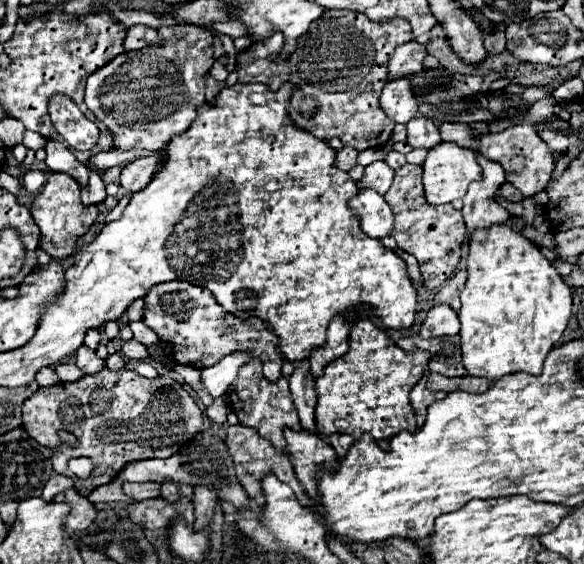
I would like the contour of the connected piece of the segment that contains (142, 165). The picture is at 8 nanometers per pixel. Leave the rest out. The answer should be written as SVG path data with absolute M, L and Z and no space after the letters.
M158 154L134 160L132 164L124 166L124 170L122 170L122 174L120 174L120 186L126 188L128 192L138 192L138 190L142 190L142 188L150 182L152 174L158 170L158 164L160 164L160 162L162 162L162 160L160 160Z

